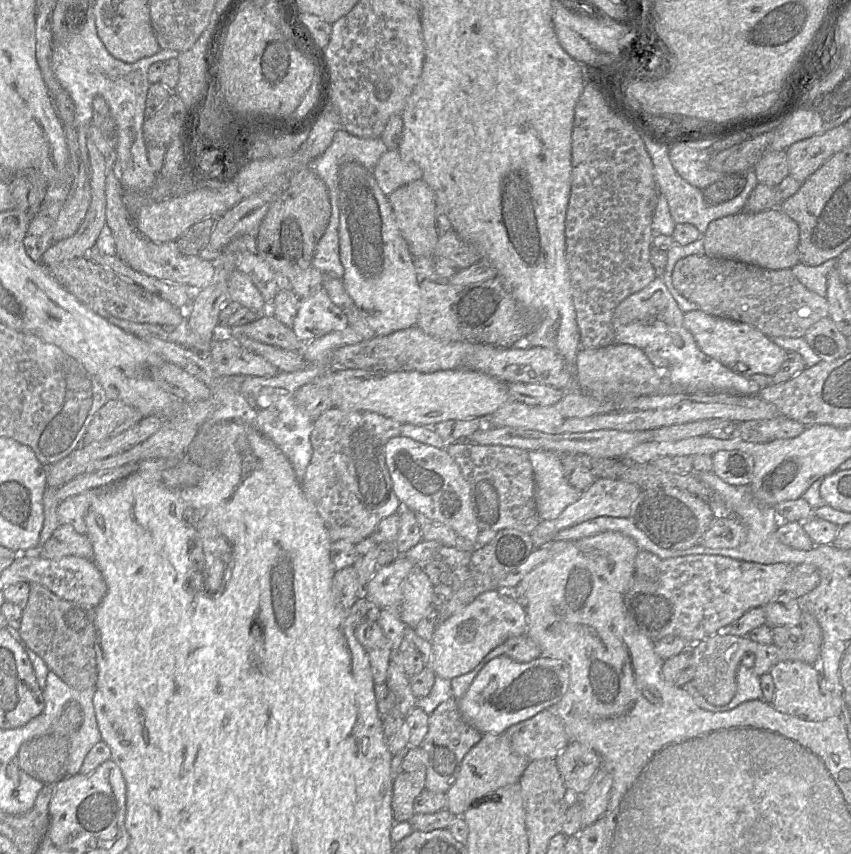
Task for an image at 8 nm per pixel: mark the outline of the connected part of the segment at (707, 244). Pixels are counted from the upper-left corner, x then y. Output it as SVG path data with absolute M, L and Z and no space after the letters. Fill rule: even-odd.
M780 209L761 212L741 211L709 223L704 233L704 255L731 259L770 270L781 270L799 263L798 224Z

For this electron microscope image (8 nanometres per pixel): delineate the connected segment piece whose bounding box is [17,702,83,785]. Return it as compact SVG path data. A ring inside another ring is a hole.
M76 702L68 703L64 707L59 720L46 734L35 737L21 745L17 753L20 769L47 785L55 785L58 781L66 778L69 743L82 722L83 712L81 706Z

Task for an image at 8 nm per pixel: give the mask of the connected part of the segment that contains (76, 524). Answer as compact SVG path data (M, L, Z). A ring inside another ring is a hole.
M107 487L89 489L61 501L57 510L59 524L69 524L77 533L86 533L84 516L91 502Z

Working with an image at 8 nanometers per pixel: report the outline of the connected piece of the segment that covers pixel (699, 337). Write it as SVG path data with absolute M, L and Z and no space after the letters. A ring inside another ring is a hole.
M700 310L683 314L683 325L692 334L700 350L739 376L773 376L783 364L787 351L752 325L709 315Z

